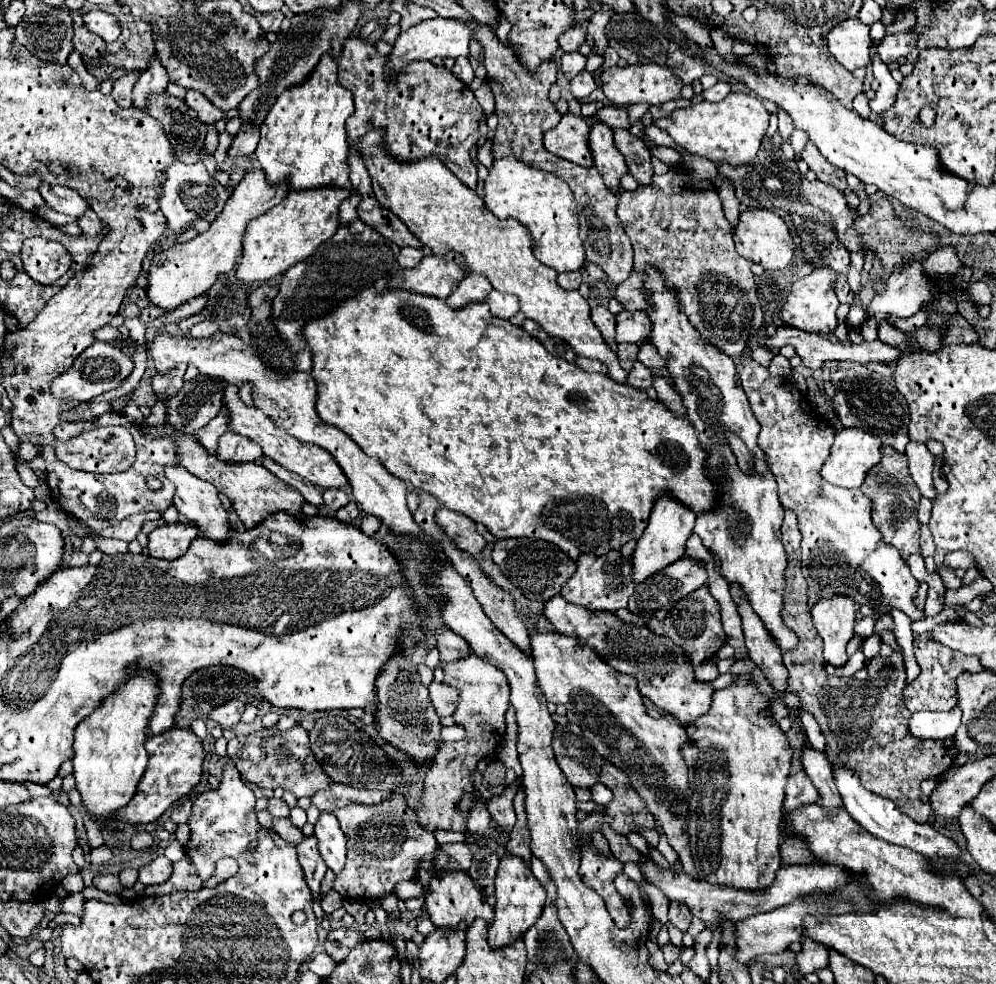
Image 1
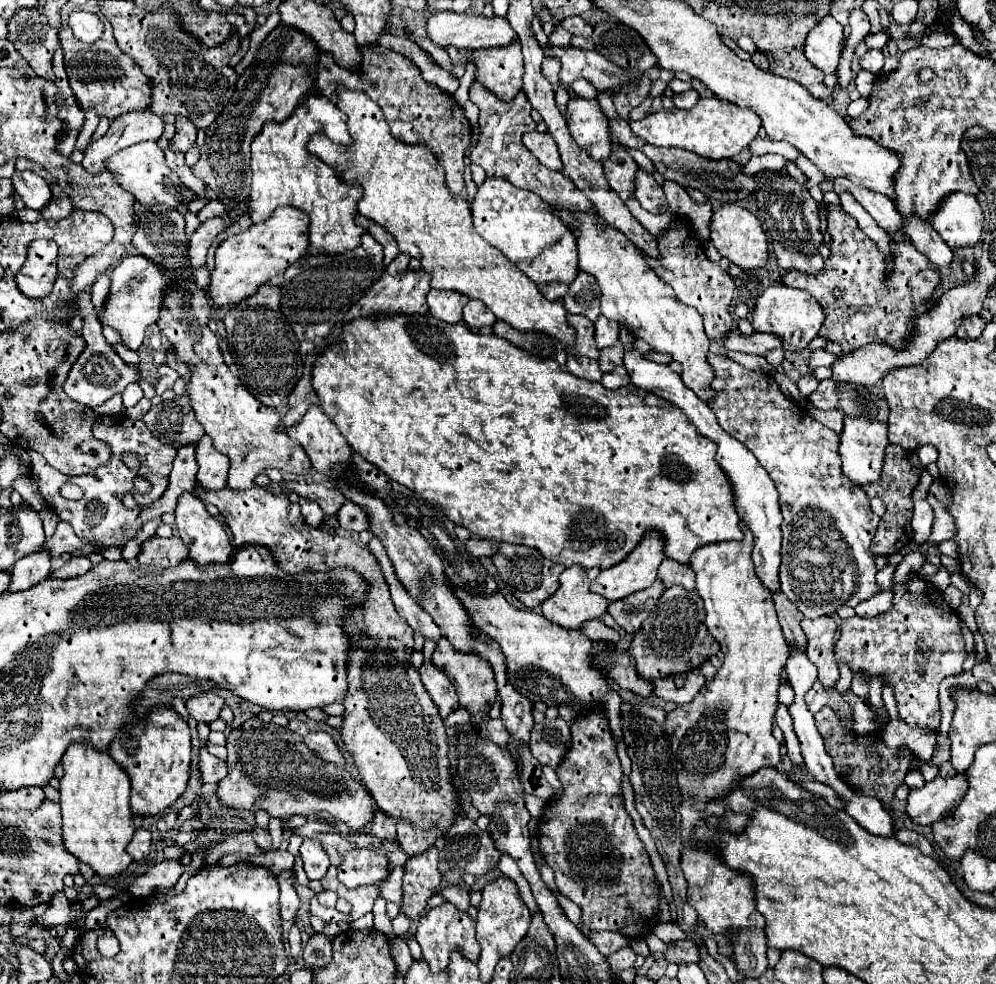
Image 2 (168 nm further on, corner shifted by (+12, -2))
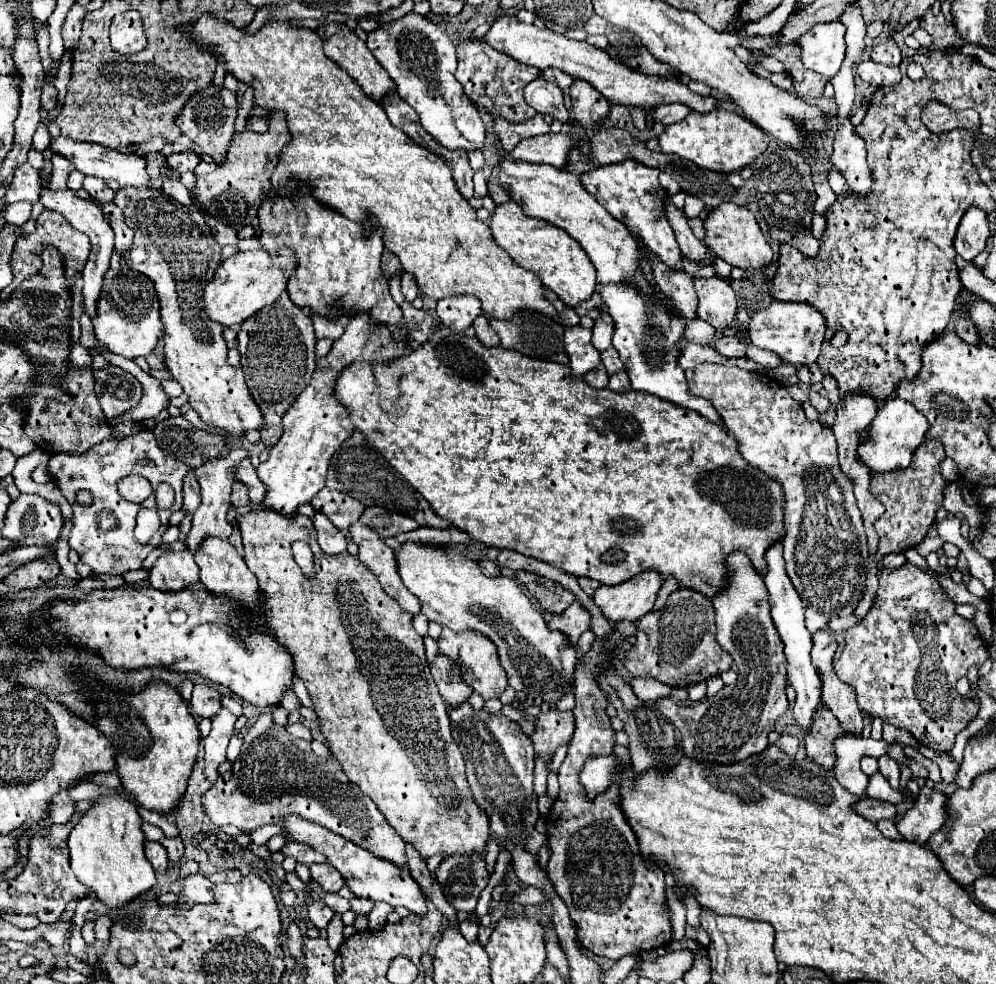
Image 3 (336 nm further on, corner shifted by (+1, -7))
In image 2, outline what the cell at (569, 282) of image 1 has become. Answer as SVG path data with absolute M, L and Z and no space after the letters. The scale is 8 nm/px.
M556 283L556 285L538 285L538 289L540 289L540 293L546 297L546 299L550 299L550 301L560 301L564 295L566 295L566 285L562 285L562 283Z

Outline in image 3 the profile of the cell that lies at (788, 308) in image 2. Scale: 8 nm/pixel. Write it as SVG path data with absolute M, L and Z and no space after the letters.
M771 302L765 310L759 310L749 322L749 340L757 348L777 352L785 362L803 366L817 360L825 338L825 318L819 310L803 302Z

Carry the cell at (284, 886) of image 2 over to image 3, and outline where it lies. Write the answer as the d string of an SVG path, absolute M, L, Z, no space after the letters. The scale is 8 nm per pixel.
M289 924L289 928L287 928L287 946L289 946L291 956L295 956L295 960L299 960L301 948L303 948L303 938L301 938L301 930L297 924Z

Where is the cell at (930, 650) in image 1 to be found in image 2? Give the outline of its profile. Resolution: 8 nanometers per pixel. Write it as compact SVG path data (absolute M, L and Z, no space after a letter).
M922 577L894 583L892 593L894 605L890 611L868 619L854 615L840 623L840 637L834 645L834 655L836 661L848 665L852 673L866 673L866 683L870 681L870 675L876 675L884 685L892 687L900 721L910 727L938 731L938 687L944 677L962 673L962 663L966 659L960 617L950 605L946 605L940 589Z

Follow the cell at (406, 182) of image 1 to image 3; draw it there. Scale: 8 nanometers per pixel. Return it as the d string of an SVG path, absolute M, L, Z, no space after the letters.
M201 16L189 30L193 40L209 46L209 50L217 52L217 58L223 56L227 60L227 72L233 72L239 80L255 88L255 106L247 120L251 130L265 130L271 110L283 110L287 114L293 138L281 150L279 164L273 172L273 188L291 190L303 180L311 184L313 196L319 202L325 202L349 220L365 220L365 214L369 214L373 218L371 224L383 228L385 248L399 256L403 270L413 274L419 290L433 300L471 294L481 300L481 310L487 318L509 320L517 310L533 310L561 322L557 310L543 294L541 280L533 272L513 264L509 254L495 244L489 226L477 220L471 204L459 194L447 162L395 128L385 110L375 100L369 100L353 78L323 54L323 42L313 30L271 20L259 32L247 34L215 16Z

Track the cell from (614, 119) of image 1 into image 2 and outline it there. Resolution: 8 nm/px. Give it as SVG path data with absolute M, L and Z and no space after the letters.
M700 99L692 109L660 109L640 121L632 121L632 131L656 147L680 147L706 159L732 159L758 135L760 117L750 109L740 109L722 99Z

